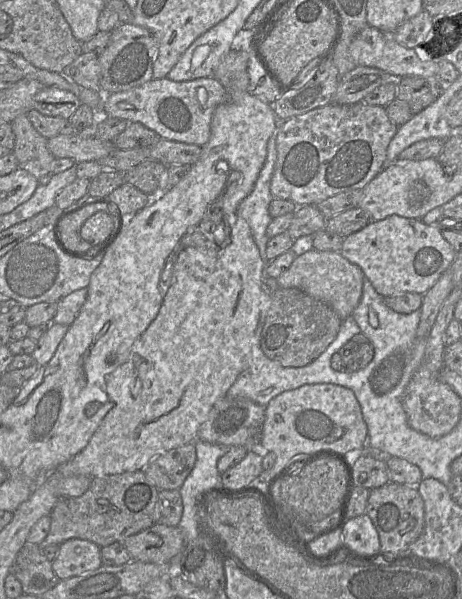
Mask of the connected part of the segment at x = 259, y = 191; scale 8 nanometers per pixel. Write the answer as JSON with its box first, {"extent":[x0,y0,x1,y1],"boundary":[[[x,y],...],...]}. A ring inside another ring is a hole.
{"extent":[237,135,277,259],"boundary":[[[276,135],[268,142],[268,153],[264,166],[251,193],[240,203],[237,215],[247,221],[253,239],[262,258],[266,259],[266,247],[269,240],[266,229],[272,220],[269,205],[274,198],[271,193],[271,181],[277,161]]]}

